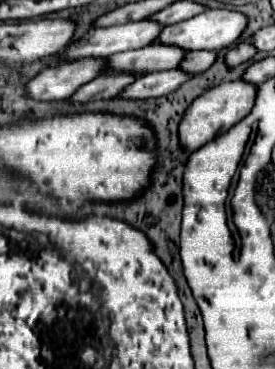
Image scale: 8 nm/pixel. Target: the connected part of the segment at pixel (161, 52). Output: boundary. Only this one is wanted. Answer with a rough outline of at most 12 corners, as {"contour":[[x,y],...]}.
{"contour":[[153,42],[139,50],[113,54],[117,72],[177,68],[187,50]]}

